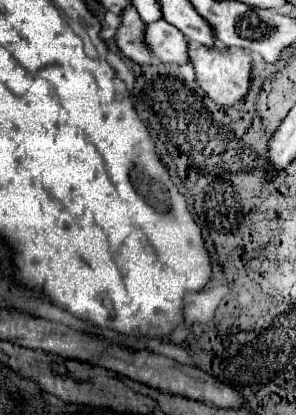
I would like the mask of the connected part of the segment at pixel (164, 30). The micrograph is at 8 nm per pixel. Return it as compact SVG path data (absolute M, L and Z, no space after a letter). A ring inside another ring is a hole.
M167 21L147 25L147 43L161 63L191 63L189 41L181 35L181 31L177 31L177 27L169 25Z

